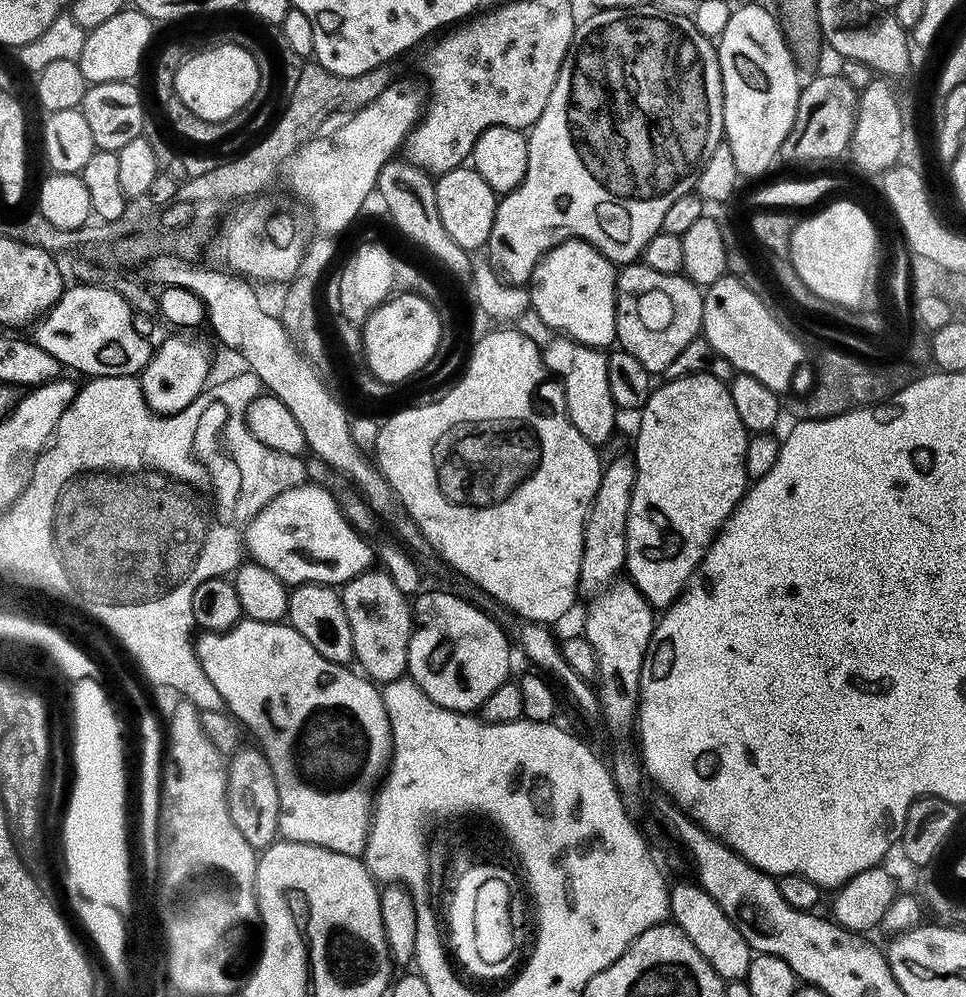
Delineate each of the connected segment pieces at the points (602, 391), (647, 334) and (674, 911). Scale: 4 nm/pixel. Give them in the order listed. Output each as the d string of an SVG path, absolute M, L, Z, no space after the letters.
M552 338L542 348L544 366L549 373L557 376L559 387L562 389L562 407L567 412L574 430L582 434L597 446L603 446L612 436L616 428L618 409L610 394L610 382L606 382L606 366L608 357L601 349L587 348L567 338Z
M642 262L625 264L619 269L616 278L616 295L616 338L619 347L625 352L634 354L634 358L638 358L638 362L642 362L642 366L650 374L663 374L666 370L666 366L669 366L670 362L673 362L674 358L678 357L678 354L682 353L682 350L685 350L686 346L689 346L693 339L701 335L704 293L699 287L697 287L697 285L693 284L692 281L683 274L679 276L675 276L674 274L658 274L658 270L650 270L650 268Z
M691 883L671 885L668 894L668 911L671 919L684 931L686 938L694 942L698 954L706 958L706 962L718 973L721 980L744 980L754 955L752 947L746 942L746 938L742 938L742 934L738 934L738 926L734 926L734 922L726 918L722 906L718 906L718 902L714 902L714 898L710 898L710 894L706 894L706 890L701 888L699 883Z

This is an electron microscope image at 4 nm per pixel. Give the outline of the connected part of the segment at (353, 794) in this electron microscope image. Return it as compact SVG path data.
M244 618L229 632L205 632L197 635L194 645L201 670L205 672L206 678L213 683L217 694L224 699L225 709L247 731L249 728L256 735L257 741L255 740L255 743L270 762L270 770L274 774L274 782L278 786L278 802L280 803L279 835L283 839L293 840L298 844L313 844L342 854L360 856L367 846L374 797L377 795L378 785L385 779L392 759L392 727L388 721L381 689L363 675L357 674L355 671L352 673L353 669L351 667L335 664L326 658L322 658L322 654L318 654L318 650L314 650L314 646L310 646L310 642L306 642L306 638L302 638L302 634L298 634L298 630L294 630L292 625L287 622L267 624L266 622Z

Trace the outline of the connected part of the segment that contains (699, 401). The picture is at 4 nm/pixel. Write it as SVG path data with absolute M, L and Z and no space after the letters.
M697 371L676 380L664 380L648 393L648 401L639 409L640 429L636 432L636 481L630 502L626 530L627 579L646 598L653 609L669 608L688 587L704 556L724 523L740 504L750 484L746 470L746 450L750 433L742 426L734 410L732 389L707 371Z

